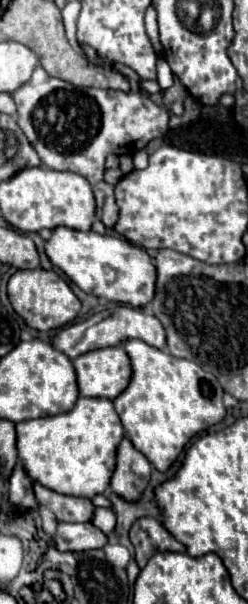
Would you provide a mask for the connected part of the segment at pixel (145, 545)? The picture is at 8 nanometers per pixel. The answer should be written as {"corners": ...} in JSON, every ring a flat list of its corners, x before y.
{"corners":[[140,518,130,530,130,540,136,548,136,562,140,568,146,566,146,562,156,552,186,552,186,546,180,544,158,518]]}

